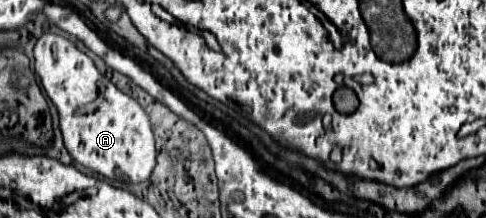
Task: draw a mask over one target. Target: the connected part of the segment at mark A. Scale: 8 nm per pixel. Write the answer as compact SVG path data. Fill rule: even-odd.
M44 34L34 46L34 60L41 87L60 114L60 130L70 156L110 180L124 176L132 182L148 180L156 166L156 148L142 106L102 76L94 62L64 36Z

